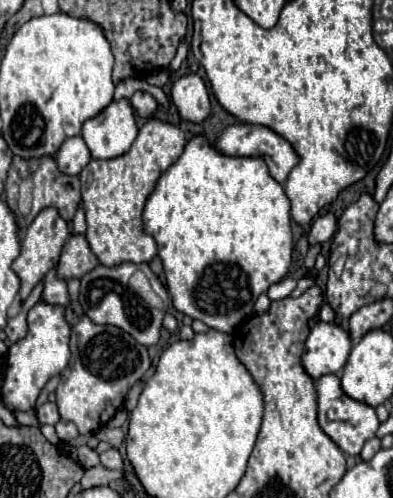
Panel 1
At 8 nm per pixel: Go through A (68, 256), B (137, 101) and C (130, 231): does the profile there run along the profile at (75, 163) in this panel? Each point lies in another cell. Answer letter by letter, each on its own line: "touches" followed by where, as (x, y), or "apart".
A: apart
B: apart
C: touches (84, 166)

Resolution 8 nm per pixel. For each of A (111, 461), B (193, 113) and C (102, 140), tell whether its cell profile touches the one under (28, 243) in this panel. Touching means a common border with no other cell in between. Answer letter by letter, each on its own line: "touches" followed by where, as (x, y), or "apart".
A: apart
B: apart
C: apart

